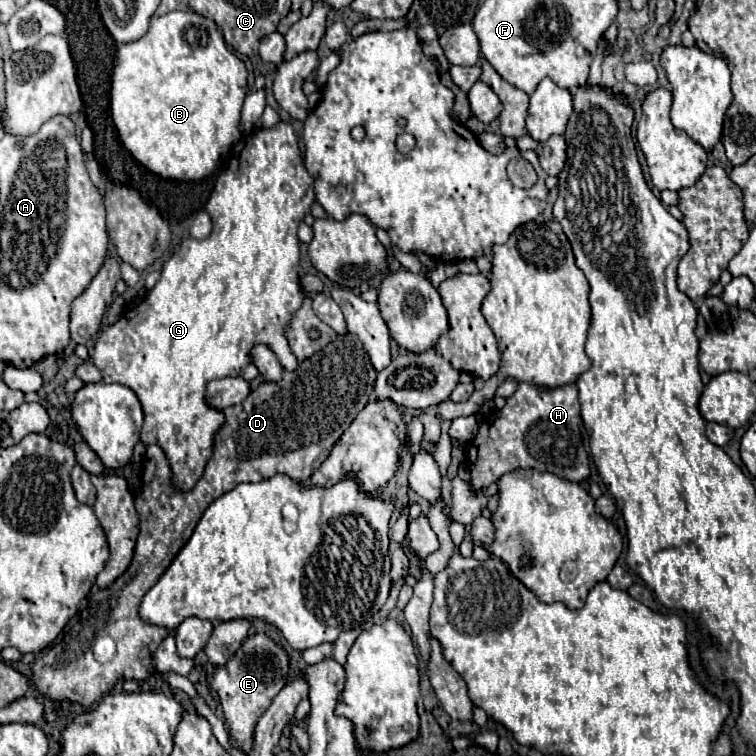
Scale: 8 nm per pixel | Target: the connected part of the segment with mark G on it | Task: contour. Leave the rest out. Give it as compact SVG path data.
M286 122L248 134L238 160L238 172L230 174L228 180L216 180L214 192L206 202L206 212L214 222L212 234L204 240L188 238L180 244L180 250L164 264L160 280L148 292L144 304L100 332L92 356L104 376L102 380L124 384L138 396L144 410L140 440L144 444L158 444L166 452L176 488L180 490L190 490L202 476L212 454L212 438L224 424L224 414L210 408L204 400L206 384L214 378L240 376L242 366L250 364L250 348L256 342L270 346L284 370L298 366L282 332L304 300L298 284L300 240L296 230L316 202L314 182L304 166L296 130Z

